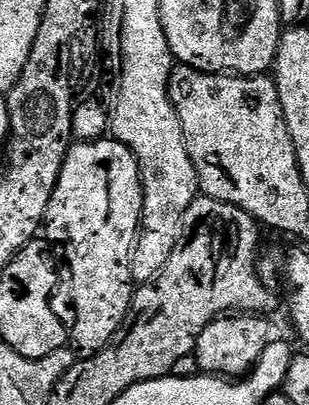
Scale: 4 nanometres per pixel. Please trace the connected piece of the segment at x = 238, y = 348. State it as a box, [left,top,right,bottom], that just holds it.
[194,312,273,380]

